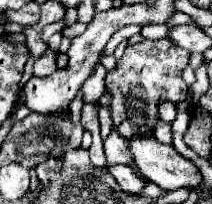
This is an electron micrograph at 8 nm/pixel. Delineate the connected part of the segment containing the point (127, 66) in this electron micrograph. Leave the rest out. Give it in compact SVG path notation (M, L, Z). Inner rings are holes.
M144 40L140 44L130 44L124 50L124 56L116 60L116 70L108 72L104 78L106 92L112 96L112 124L124 140L130 140L132 136L152 136L158 122L160 102L186 100L188 84L182 80L182 72L188 66L188 60L190 54L172 44L172 40ZM142 88L146 90L146 94L142 94Z

